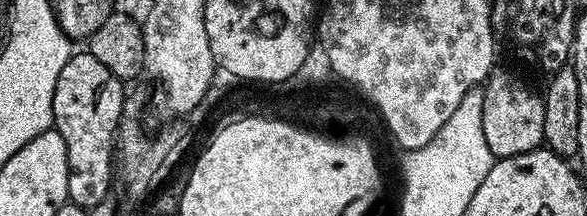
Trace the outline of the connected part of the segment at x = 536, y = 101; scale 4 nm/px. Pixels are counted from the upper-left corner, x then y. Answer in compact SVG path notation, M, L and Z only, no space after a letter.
M492 71L483 88L485 142L489 142L489 150L497 158L520 156L543 144L545 106L542 95L535 93L521 77L499 71Z

